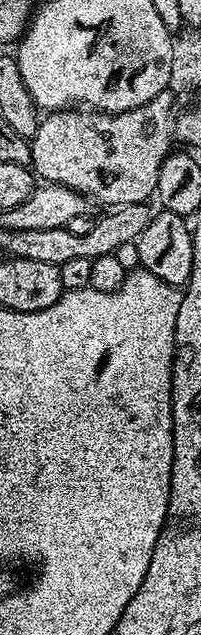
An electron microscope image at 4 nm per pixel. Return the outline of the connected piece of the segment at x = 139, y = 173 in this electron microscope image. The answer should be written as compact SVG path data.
M171 90L158 93L146 105L129 111L97 111L95 109L65 109L47 112L39 120L36 134L30 139L32 159L31 170L41 175L44 183L57 183L85 195L89 201L96 199L105 203L105 208L115 209L131 203L148 203L157 194L159 170L164 158L174 147Z

